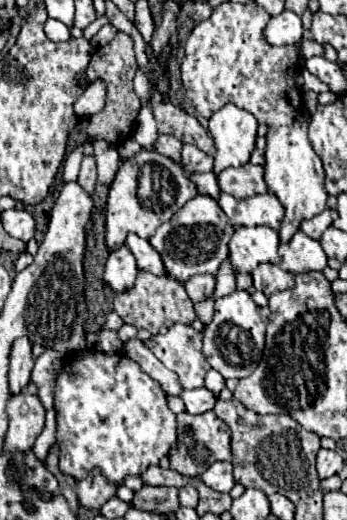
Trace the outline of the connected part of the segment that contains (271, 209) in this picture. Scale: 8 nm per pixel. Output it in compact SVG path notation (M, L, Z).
M222 193L218 203L230 221L234 221L238 225L246 225L246 227L268 225L278 231L282 219L284 219L284 207L274 193L252 195L246 199L234 199L234 197Z

